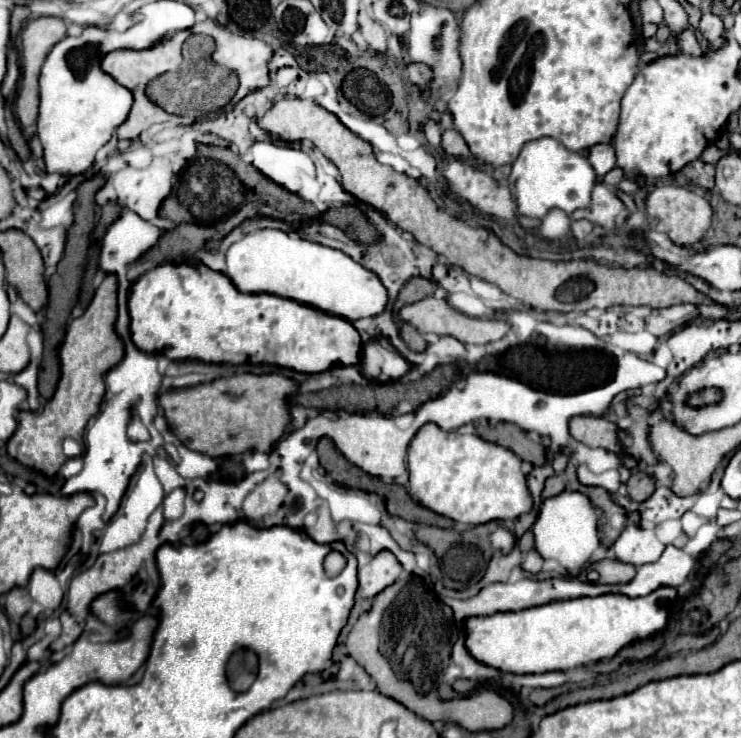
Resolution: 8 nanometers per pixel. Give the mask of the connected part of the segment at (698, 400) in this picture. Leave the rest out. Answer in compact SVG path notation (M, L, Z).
M705 388L701 392L695 392L695 394L689 394L687 396L687 404L691 406L709 406L709 404L717 404L721 400L721 392L717 388Z

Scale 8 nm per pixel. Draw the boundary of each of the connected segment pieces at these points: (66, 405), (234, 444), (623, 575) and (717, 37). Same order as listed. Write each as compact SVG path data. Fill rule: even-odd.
M107 274L101 286L97 288L91 304L87 306L85 314L75 318L67 328L67 336L59 350L63 376L59 380L53 398L47 402L43 414L39 412L19 414L19 428L7 442L7 452L11 458L19 460L21 464L41 474L55 476L57 470L67 460L67 456L61 450L63 440L67 436L75 438L77 442L83 440L83 430L89 418L99 412L105 394L105 374L113 366L117 366L125 354L123 340L115 332L115 320L117 320L117 276Z
M237 374L195 388L159 394L159 406L175 436L195 452L235 456L257 450L269 454L293 420L287 398L297 390L299 382L281 374ZM231 396L237 396L237 400Z
M599 560L591 564L591 570L597 570L601 574L601 584L625 584L635 576L635 566L623 564L619 560Z
M703 12L701 24L699 24L699 32L709 42L709 46L715 48L715 50L725 44L725 28L723 28L723 22L721 22L721 18L717 18L711 12Z

